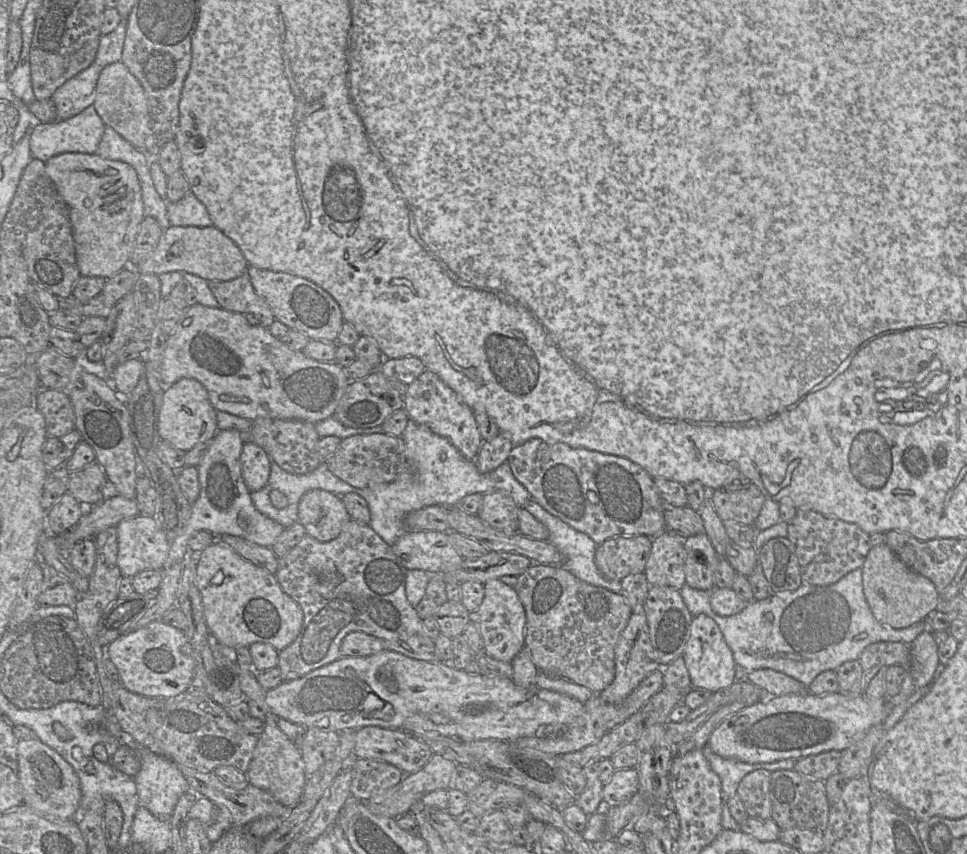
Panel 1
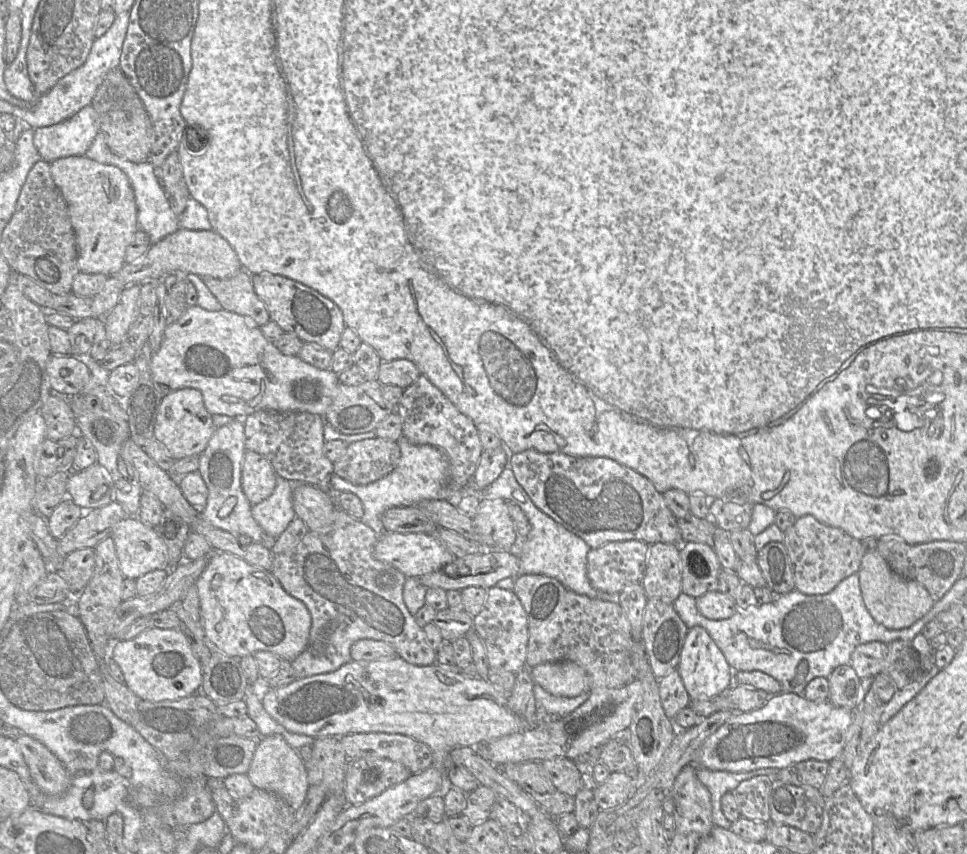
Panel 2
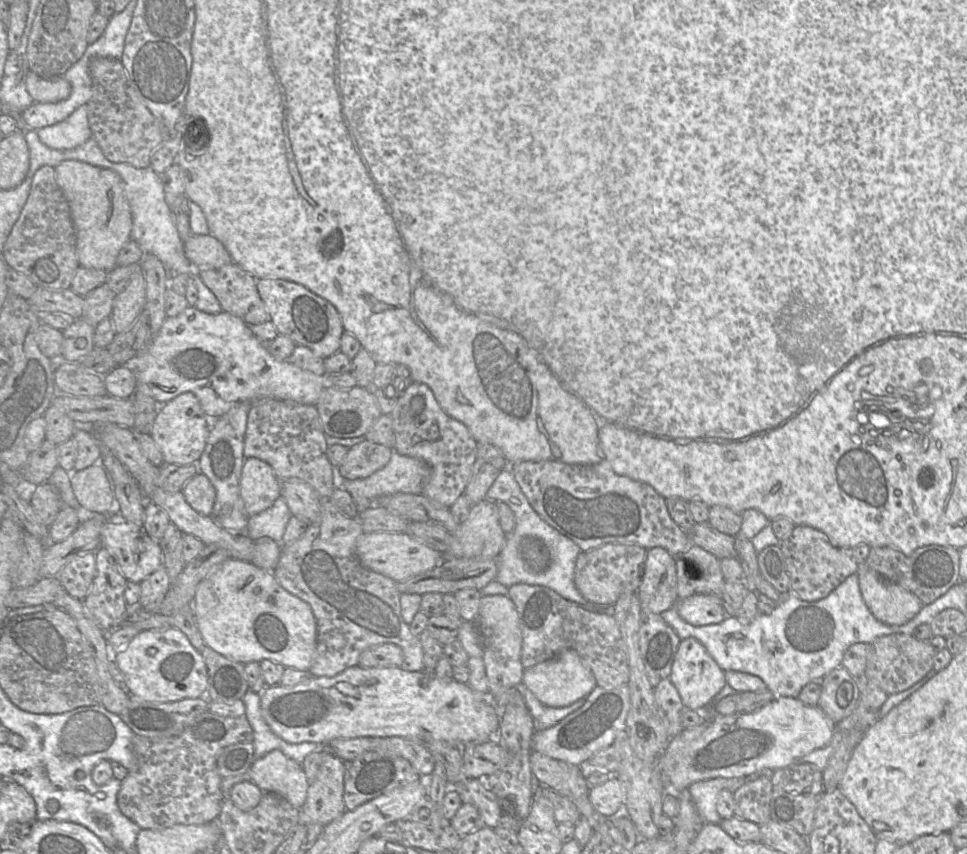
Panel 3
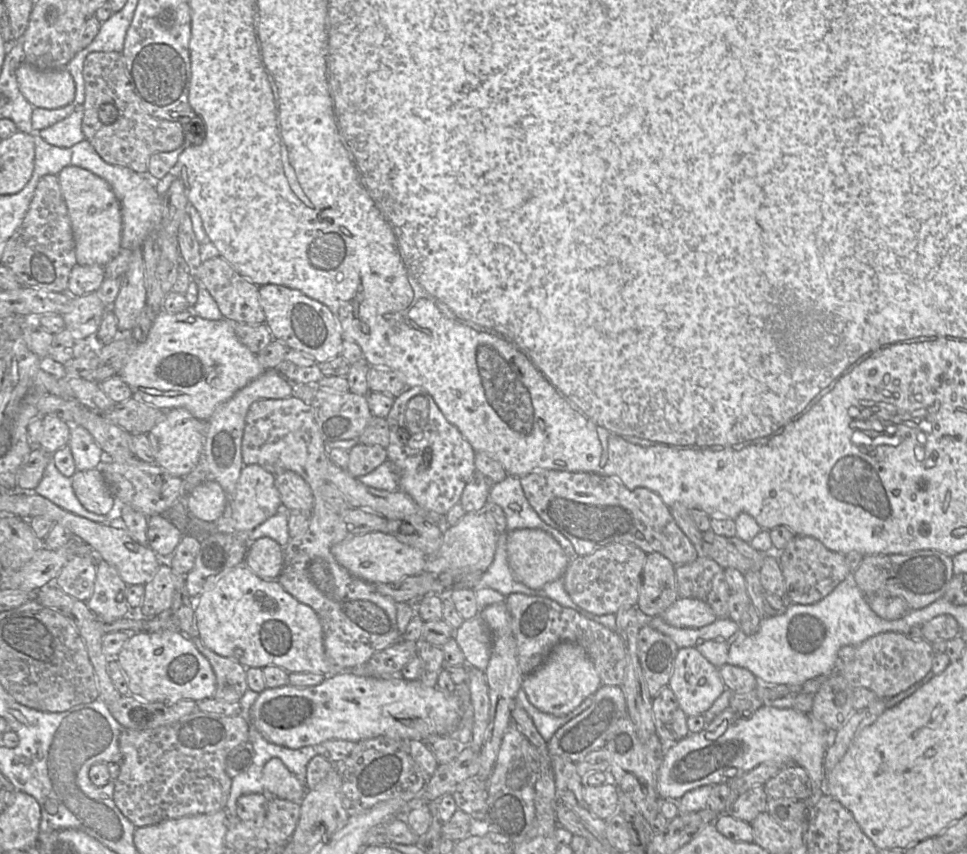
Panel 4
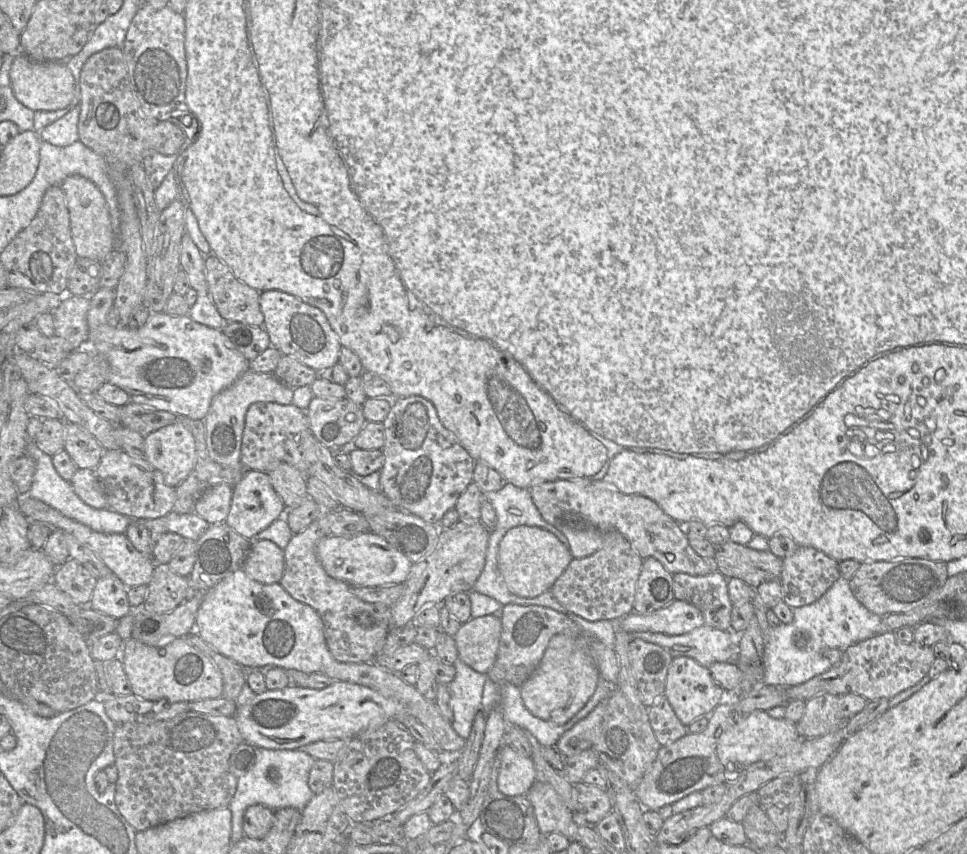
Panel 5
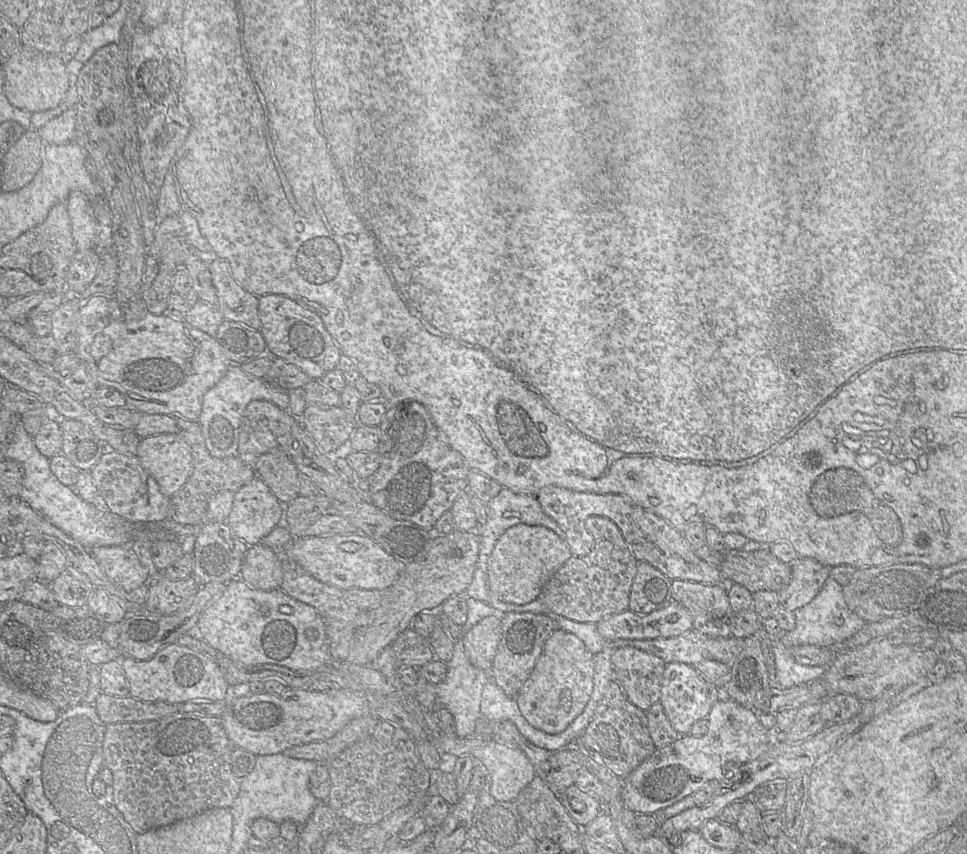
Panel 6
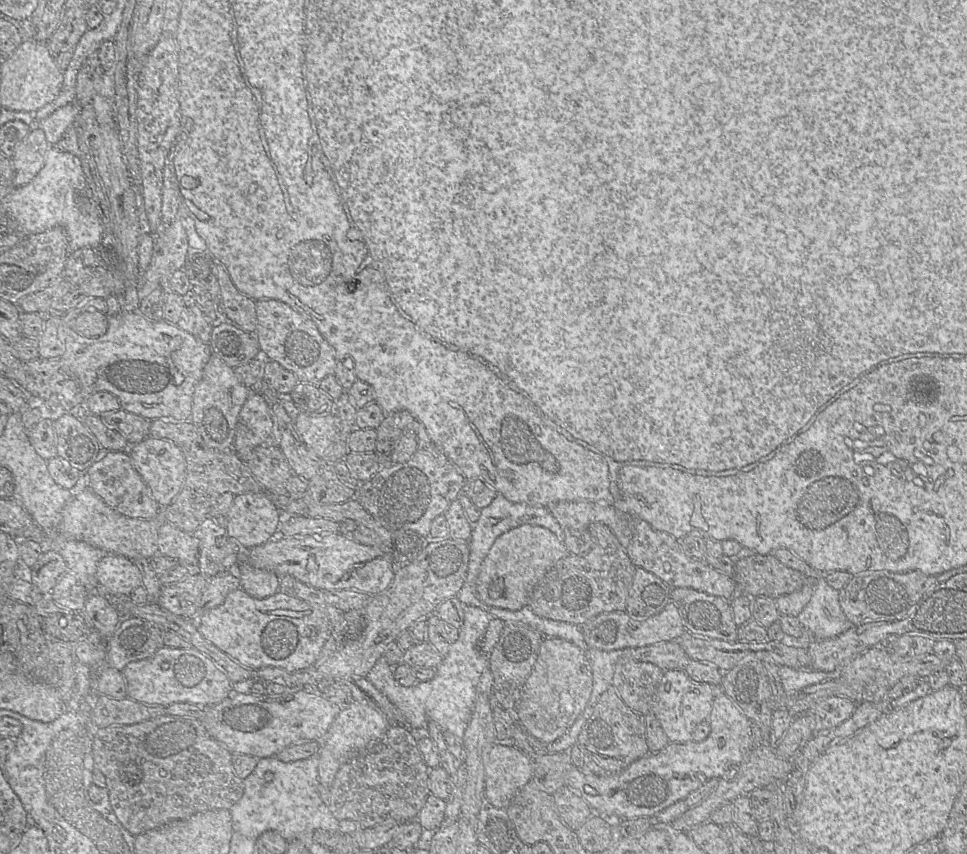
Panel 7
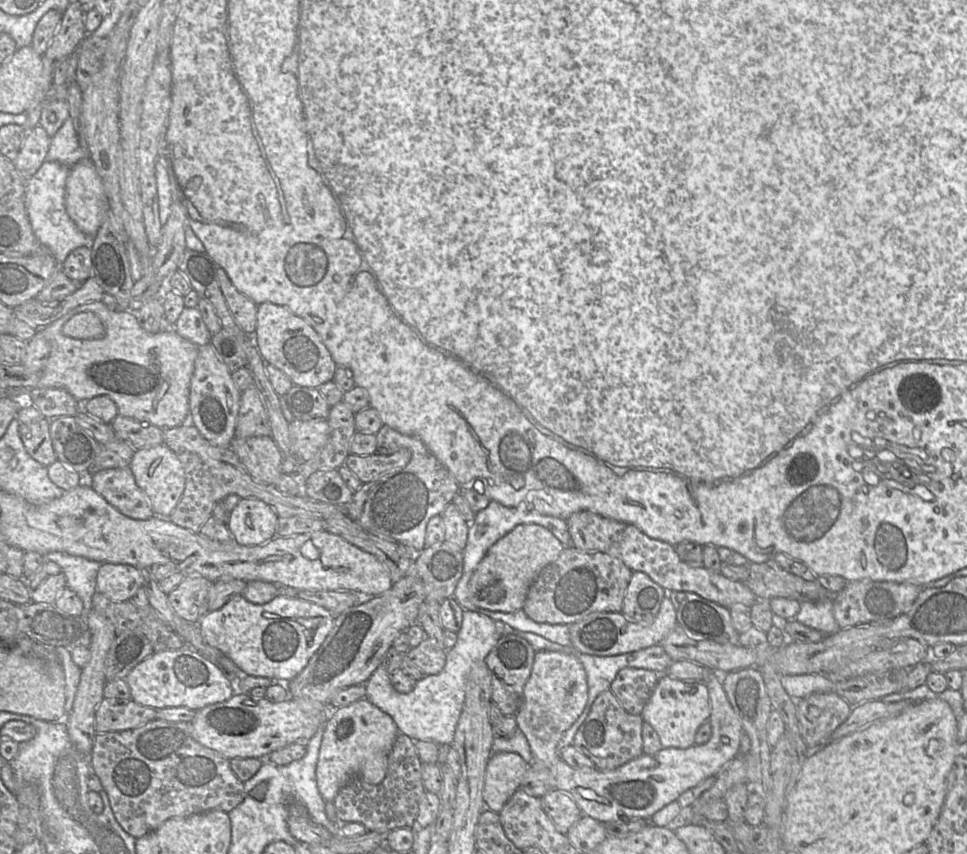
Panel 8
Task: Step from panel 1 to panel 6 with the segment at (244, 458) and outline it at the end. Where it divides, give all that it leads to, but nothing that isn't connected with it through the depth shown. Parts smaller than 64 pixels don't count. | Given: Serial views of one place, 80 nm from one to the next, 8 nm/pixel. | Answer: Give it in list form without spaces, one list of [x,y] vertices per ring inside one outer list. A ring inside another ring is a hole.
[[[256,476],[234,493],[226,523],[247,546],[259,544],[277,525],[285,522],[285,506]]]

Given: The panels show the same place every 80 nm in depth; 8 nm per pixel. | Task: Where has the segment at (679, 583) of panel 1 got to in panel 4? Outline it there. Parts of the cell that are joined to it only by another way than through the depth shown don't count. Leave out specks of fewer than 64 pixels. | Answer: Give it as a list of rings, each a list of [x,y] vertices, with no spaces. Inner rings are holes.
[[[661,553],[647,554],[637,601],[645,618],[661,616],[677,600],[675,568]]]

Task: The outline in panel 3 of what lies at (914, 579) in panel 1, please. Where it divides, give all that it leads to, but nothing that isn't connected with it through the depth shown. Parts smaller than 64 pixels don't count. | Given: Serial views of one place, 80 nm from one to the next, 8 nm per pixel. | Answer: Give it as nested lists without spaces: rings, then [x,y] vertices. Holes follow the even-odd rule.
[[[866,562],[856,572],[864,602],[874,617],[886,625],[900,626],[914,618],[923,604],[912,592],[886,581]]]

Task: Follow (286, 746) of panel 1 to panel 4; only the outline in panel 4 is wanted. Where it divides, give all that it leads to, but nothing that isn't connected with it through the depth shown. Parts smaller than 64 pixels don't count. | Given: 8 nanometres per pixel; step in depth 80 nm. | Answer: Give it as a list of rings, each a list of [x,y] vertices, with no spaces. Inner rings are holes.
[[[279,758],[270,759],[262,772],[264,788],[274,796],[301,805],[306,786],[299,782]]]

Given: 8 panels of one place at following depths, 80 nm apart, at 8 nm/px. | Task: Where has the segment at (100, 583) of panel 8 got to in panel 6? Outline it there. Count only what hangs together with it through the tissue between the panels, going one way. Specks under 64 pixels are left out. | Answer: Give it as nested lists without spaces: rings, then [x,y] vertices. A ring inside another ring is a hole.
[[[97,546],[90,551],[104,573],[125,592],[148,583],[148,571],[129,546]]]

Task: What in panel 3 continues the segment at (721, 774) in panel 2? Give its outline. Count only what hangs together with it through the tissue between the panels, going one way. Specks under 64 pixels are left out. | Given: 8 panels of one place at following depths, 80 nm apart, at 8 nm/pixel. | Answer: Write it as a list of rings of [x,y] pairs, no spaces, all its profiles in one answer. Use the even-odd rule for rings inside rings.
[[[773,771],[758,772],[746,777],[738,778],[701,780],[691,784],[688,789],[702,820],[706,823],[720,824],[722,818],[716,809],[719,792],[723,789],[728,789],[734,793],[740,786],[758,777],[771,777],[772,772]]]

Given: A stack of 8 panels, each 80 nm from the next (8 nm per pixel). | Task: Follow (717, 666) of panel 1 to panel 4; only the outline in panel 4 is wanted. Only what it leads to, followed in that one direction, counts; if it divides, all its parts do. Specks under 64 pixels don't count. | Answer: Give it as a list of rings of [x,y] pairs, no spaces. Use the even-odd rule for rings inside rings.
[[[685,647],[678,650],[668,685],[687,717],[704,715],[726,689],[719,668],[711,664],[694,647]]]

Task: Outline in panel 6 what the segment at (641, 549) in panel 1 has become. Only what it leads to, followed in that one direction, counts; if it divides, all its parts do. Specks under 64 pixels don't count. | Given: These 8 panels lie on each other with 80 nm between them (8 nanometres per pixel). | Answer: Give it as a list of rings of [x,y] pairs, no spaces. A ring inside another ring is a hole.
[[[590,516],[585,521],[585,527],[594,539],[594,546],[590,553],[582,557],[570,557],[550,578],[536,599],[540,599],[554,614],[576,622],[596,624],[605,617],[629,609],[630,591],[637,572],[638,561],[633,556],[618,527],[608,518]]]

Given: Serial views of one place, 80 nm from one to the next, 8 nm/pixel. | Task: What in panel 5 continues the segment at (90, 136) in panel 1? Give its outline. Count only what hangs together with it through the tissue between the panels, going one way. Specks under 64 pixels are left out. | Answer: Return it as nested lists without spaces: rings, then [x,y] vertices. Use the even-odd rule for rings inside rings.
[[[80,106],[74,107],[63,117],[40,130],[40,139],[57,147],[66,147],[78,141],[79,114]]]

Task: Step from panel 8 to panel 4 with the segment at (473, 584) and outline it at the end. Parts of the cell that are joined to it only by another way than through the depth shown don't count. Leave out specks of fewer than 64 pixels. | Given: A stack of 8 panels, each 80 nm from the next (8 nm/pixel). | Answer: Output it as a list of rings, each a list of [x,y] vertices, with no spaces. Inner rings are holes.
[[[522,528],[509,531],[506,549],[514,579],[531,589],[541,589],[545,584],[562,577],[571,561],[560,544],[541,529]]]

